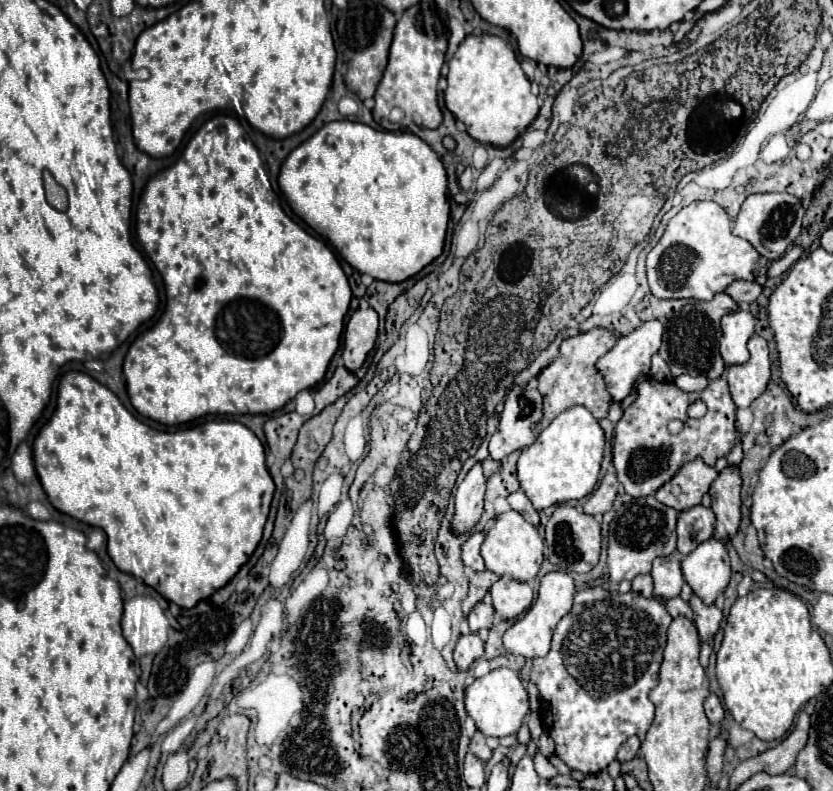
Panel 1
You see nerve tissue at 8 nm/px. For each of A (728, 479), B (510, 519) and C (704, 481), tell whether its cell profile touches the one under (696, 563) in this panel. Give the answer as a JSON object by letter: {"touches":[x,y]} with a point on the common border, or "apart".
{"A":{"touches":[718,538]},"B":"apart","C":"apart"}

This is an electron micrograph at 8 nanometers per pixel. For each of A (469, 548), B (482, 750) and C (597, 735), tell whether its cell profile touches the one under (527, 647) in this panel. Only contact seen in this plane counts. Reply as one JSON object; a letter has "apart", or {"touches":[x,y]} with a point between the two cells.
{"A":"apart","B":"apart","C":{"touches":[555,627]}}

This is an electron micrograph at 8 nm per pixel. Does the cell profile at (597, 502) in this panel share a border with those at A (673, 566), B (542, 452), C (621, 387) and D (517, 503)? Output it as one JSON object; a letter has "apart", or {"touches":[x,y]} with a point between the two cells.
{"A":"apart","B":{"touches":[589,494]},"C":"apart","D":"apart"}

